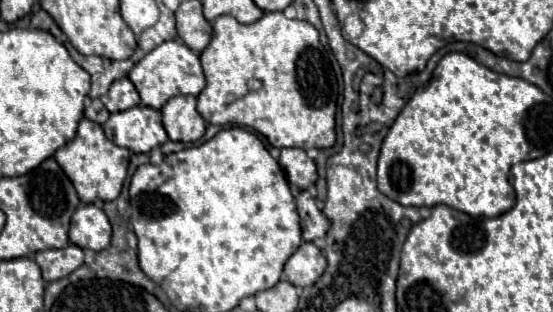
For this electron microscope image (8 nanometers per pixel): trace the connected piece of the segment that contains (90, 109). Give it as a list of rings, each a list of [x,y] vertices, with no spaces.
[[[96,98],[96,100],[90,100],[90,102],[86,104],[86,110],[84,110],[84,116],[86,116],[88,120],[92,120],[92,122],[98,122],[98,124],[104,124],[104,122],[108,120],[110,112],[106,110],[104,102],[102,102],[100,98]]]

